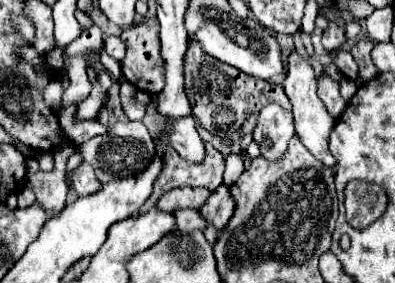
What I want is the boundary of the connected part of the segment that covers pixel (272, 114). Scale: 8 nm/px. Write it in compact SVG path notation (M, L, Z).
M268 104L260 112L258 126L254 128L254 140L260 144L262 154L268 160L278 160L286 152L292 134L292 112L286 112L278 104Z

